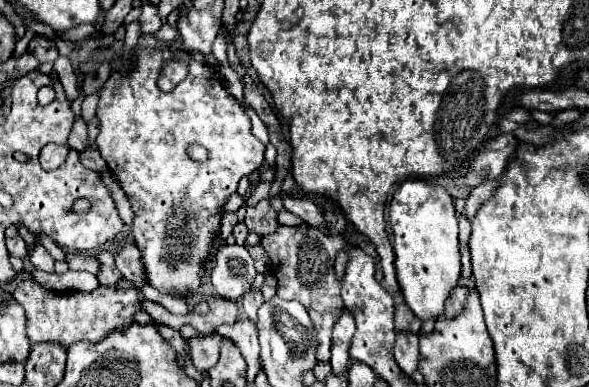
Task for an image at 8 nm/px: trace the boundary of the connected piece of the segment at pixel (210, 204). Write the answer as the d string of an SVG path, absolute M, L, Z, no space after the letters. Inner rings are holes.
M96 48L96 50L92 50L92 54L90 54L90 58L86 60L86 62L80 62L78 64L78 72L80 72L80 76L82 78L86 78L86 76L97 77L95 72L98 72L100 64L102 62L108 62L110 64L110 78L102 84L102 88L98 90L98 110L96 110L96 118L98 118L98 122L100 122L100 132L98 132L98 136L96 136L96 146L98 146L98 150L100 150L100 154L102 154L102 158L106 160L106 164L108 164L108 168L110 168L110 172L118 178L118 182L120 182L120 186L122 186L122 190L126 192L126 196L128 196L128 200L130 200L130 204L132 204L132 210L134 210L134 228L132 228L132 234L134 234L134 240L136 240L136 246L140 248L140 252L142 252L142 260L144 260L144 264L146 264L146 276L148 276L148 284L152 284L154 288L160 288L164 294L170 294L170 290L168 288L172 288L174 292L180 292L180 294L186 294L186 292L196 292L196 288L200 286L200 278L202 278L202 272L204 272L204 268L202 268L202 264L206 262L206 256L208 256L208 252L210 252L210 246L212 246L212 240L216 240L218 238L218 222L220 222L220 206L226 202L226 198L232 194L232 192L236 192L236 188L238 188L238 182L240 182L240 178L242 176L248 176L250 172L254 172L254 170L258 170L260 166L262 166L262 162L264 162L264 150L266 150L266 146L252 134L252 130L250 130L250 118L246 116L246 112L240 108L240 104L238 104L238 100L228 92L228 88L220 82L222 78L220 78L220 74L218 74L218 70L216 68L210 68L210 66L206 66L206 64L200 64L200 62L196 62L190 54L186 54L184 50L148 50L148 48L138 48L138 50L126 50L124 54L122 54L122 66L120 66L120 70L116 70L114 66L112 66L112 60L116 58L116 52L114 50L106 50L106 48ZM170 58L180 58L180 60L184 60L186 64L188 64L188 76L182 80L182 82L178 82L176 86L174 86L174 90L172 92L162 92L160 88L158 88L158 80L160 80L160 76L162 76L162 68L164 68L164 64L170 60ZM188 144L200 144L200 146L204 146L206 150L208 150L208 160L206 162L192 162L190 158L188 158L188 154L186 154L186 146Z

